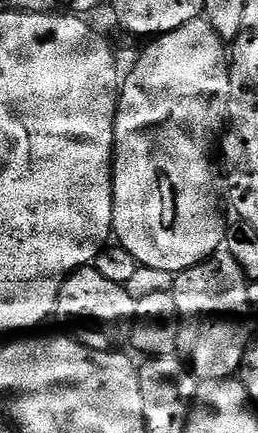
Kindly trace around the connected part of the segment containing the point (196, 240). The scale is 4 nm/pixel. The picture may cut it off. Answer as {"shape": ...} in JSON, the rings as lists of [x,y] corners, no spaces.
{"shape":[[[205,17],[192,20],[188,24],[184,24],[184,28],[176,28],[176,32],[168,32],[167,34],[157,35],[153,39],[154,42],[138,59],[134,62],[134,67],[130,70],[130,75],[125,75],[124,81],[120,86],[120,93],[118,95],[118,111],[116,112],[116,120],[114,121],[114,232],[113,237],[116,239],[117,245],[128,248],[128,252],[132,252],[132,256],[136,256],[139,267],[146,267],[148,269],[158,269],[167,276],[177,276],[185,272],[188,268],[192,268],[196,264],[205,262],[213,254],[219,253],[223,249],[226,241],[226,232],[228,229],[228,218],[222,215],[222,202],[218,199],[218,174],[214,171],[214,154],[216,158],[216,143],[219,141],[220,135],[227,129],[228,119],[230,116],[230,63],[231,59],[228,57],[227,43],[223,42],[221,36],[216,32],[216,28],[210,22],[207,22]]]}

